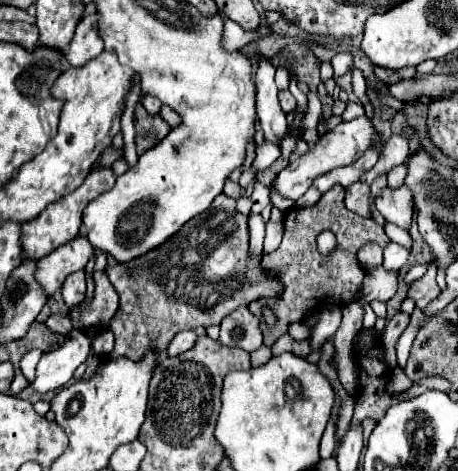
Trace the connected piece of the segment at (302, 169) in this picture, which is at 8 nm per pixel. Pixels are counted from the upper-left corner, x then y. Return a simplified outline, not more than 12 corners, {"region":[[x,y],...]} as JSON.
{"region":[[369,117],[339,123],[289,163],[273,189],[291,201],[317,175],[385,151]]}

